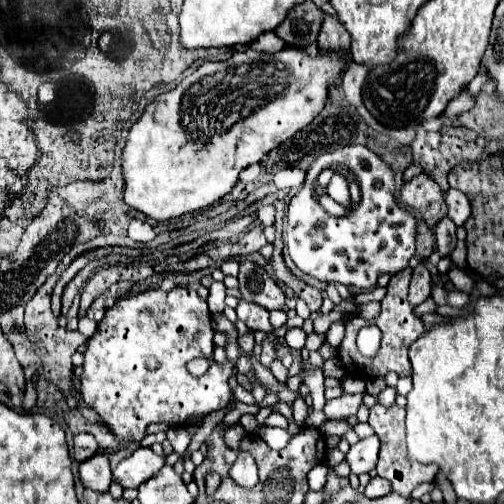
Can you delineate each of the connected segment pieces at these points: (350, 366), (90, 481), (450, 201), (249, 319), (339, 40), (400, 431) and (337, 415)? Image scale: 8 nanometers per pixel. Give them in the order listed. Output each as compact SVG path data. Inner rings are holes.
M411 267L403 269L401 273L393 275L391 277L391 283L387 287L387 295L383 297L381 301L381 315L371 319L371 321L365 321L363 317L359 315L353 315L345 321L345 339L339 347L339 357L341 357L341 363L345 365L345 369L353 375L359 375L359 377L385 377L387 373L407 373L411 371L411 363L409 363L409 357L407 357L407 349L411 345L411 341L419 339L423 333L425 333L425 325L413 315L413 307L409 305L407 301L407 289L409 289L409 281L411 281ZM363 325L377 325L381 329L381 347L377 351L377 355L373 357L365 357L359 353L357 345L355 345L355 337L357 337L357 331L363 327Z
M97 453L89 457L87 461L83 461L79 467L79 473L81 473L83 487L99 491L99 493L105 493L113 479L111 469L109 469L109 459L105 453Z
M449 189L445 193L445 203L449 207L449 219L453 219L453 223L459 227L467 221L467 217L471 215L471 205L467 195L463 195L459 189Z
M239 301L237 305L237 317L253 331L273 331L271 323L269 323L269 311L265 307L259 307L257 303L247 303L247 301Z
M325 15L317 43L319 43L319 49L349 53L347 29L337 23L337 17L331 17L331 15Z
M375 405L371 409L369 415L369 425L375 429L379 441L381 441L381 451L379 451L379 463L377 463L377 475L383 479L389 479L393 485L393 491L399 495L411 495L411 491L419 485L419 483L431 483L439 471L439 467L435 467L433 463L425 465L425 463L415 463L407 457L407 445L405 445L405 409L391 405L391 407L383 407L383 405Z
M355 393L355 395L343 395L339 399L331 399L325 405L325 415L331 419L345 419L357 413L359 405L363 403L363 395L365 393Z

